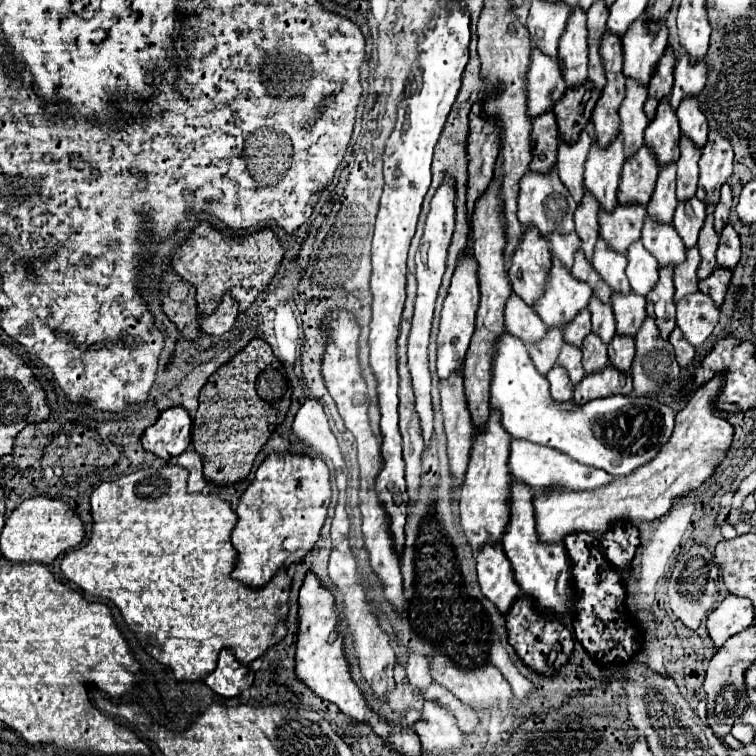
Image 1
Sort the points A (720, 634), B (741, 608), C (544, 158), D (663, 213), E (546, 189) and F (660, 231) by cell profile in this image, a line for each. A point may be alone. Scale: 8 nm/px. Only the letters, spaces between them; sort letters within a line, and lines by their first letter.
A B
C
D
E
F

